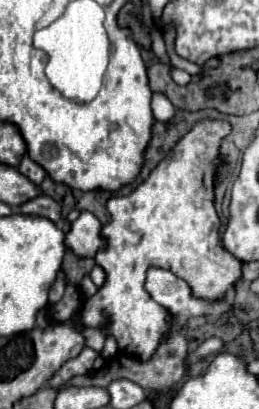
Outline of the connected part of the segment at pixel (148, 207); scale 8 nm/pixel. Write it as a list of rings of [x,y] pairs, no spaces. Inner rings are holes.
[[[198,121],[174,147],[172,151],[150,171],[148,179],[144,179],[138,187],[132,189],[130,195],[110,197],[106,209],[110,213],[110,223],[102,225],[100,237],[106,241],[106,247],[96,253],[96,263],[106,271],[106,283],[98,289],[94,297],[86,301],[82,323],[86,327],[104,327],[104,319],[110,317],[112,325],[106,329],[120,345],[120,351],[134,357],[152,357],[152,349],[156,349],[160,337],[168,331],[168,321],[164,321],[164,309],[156,305],[148,293],[144,293],[144,273],[148,267],[172,269],[178,277],[184,277],[188,285],[192,285],[192,293],[196,297],[220,299],[234,287],[234,283],[242,277],[242,263],[230,255],[220,241],[220,217],[214,207],[214,179],[216,171],[222,165],[220,157],[220,141],[230,135],[232,127],[228,121]]]

